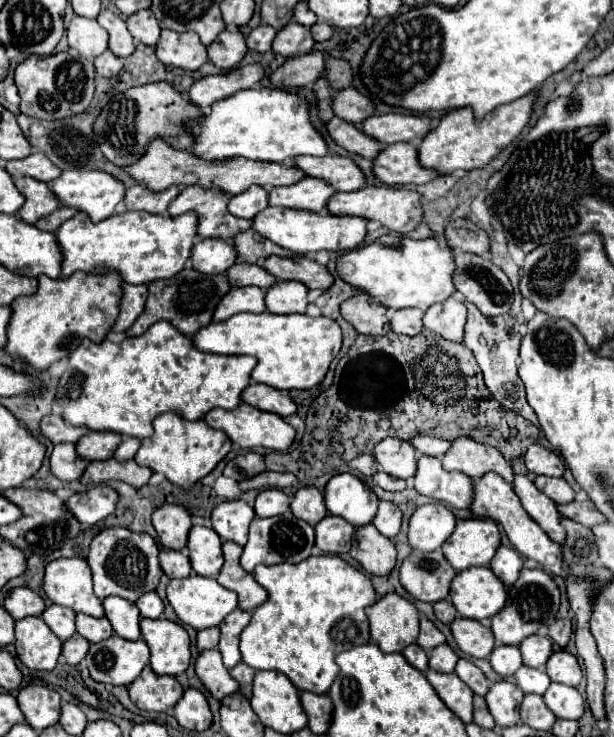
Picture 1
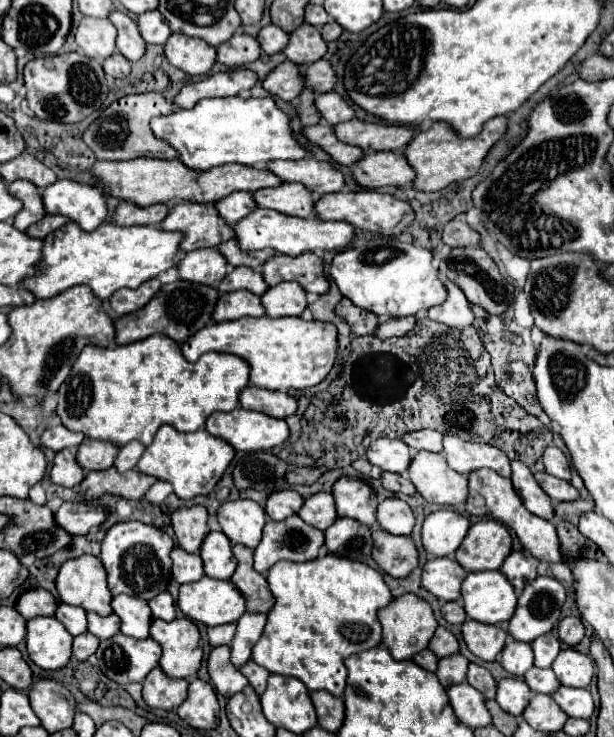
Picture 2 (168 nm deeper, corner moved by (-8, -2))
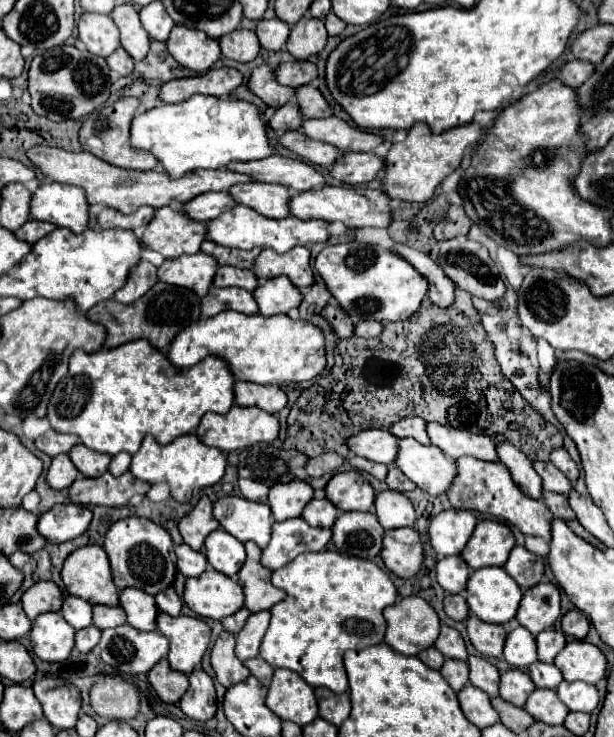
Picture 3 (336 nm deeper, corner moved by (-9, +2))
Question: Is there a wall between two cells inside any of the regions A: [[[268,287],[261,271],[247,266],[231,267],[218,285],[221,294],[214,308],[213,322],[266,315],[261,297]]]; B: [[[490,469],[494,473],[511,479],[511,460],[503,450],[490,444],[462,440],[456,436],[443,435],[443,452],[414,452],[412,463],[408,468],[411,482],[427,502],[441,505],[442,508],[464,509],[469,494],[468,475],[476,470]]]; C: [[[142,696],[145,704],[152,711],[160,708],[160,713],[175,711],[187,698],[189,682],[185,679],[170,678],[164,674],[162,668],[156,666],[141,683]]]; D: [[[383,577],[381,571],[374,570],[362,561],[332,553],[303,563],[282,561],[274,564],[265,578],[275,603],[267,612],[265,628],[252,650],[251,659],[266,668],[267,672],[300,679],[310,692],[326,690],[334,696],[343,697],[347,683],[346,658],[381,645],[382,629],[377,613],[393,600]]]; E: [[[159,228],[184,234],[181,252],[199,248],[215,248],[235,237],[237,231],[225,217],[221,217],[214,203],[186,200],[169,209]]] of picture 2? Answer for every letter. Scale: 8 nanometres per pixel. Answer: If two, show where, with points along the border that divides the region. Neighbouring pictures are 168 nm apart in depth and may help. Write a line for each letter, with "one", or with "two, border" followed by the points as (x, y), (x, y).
A: two, border (221, 293), (235, 289), (249, 289), (260, 297)
B: two, border (443, 452), (445, 460), (451, 468), (463, 475), (467, 475)
C: one
D: one
E: one

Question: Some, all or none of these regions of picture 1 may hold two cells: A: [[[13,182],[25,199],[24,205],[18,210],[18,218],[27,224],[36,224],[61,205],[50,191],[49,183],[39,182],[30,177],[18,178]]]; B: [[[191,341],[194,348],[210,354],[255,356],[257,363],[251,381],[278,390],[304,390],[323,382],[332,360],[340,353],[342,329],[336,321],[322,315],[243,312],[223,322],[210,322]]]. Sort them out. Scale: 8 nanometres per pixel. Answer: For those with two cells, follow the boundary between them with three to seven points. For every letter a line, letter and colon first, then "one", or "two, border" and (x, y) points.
A: one
B: one

